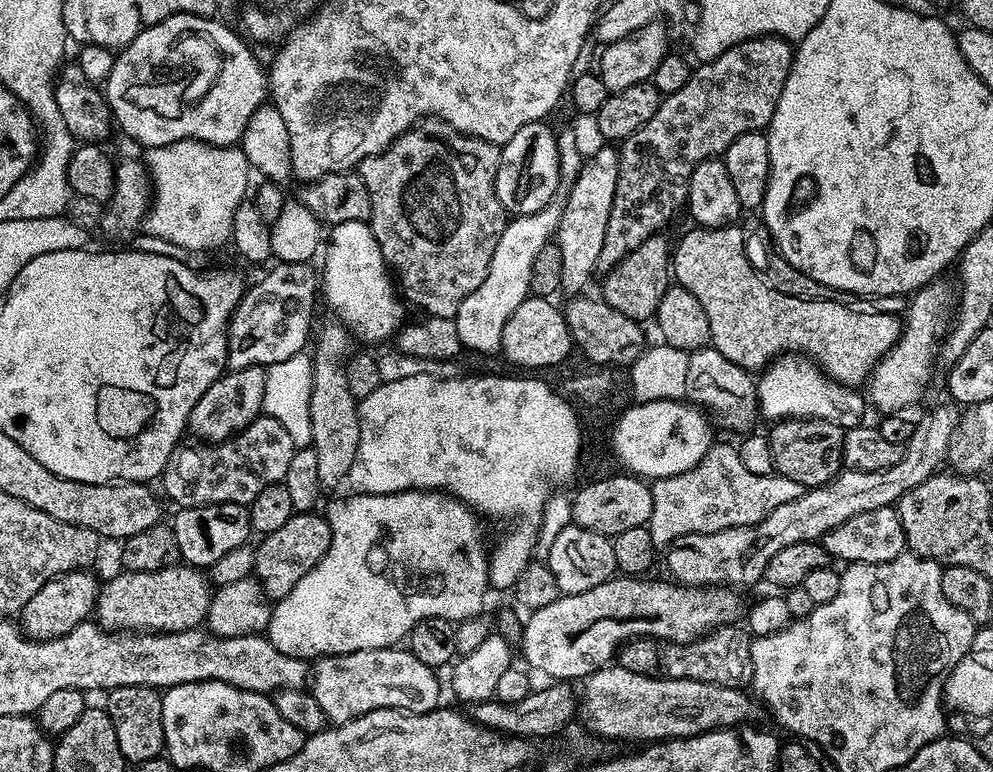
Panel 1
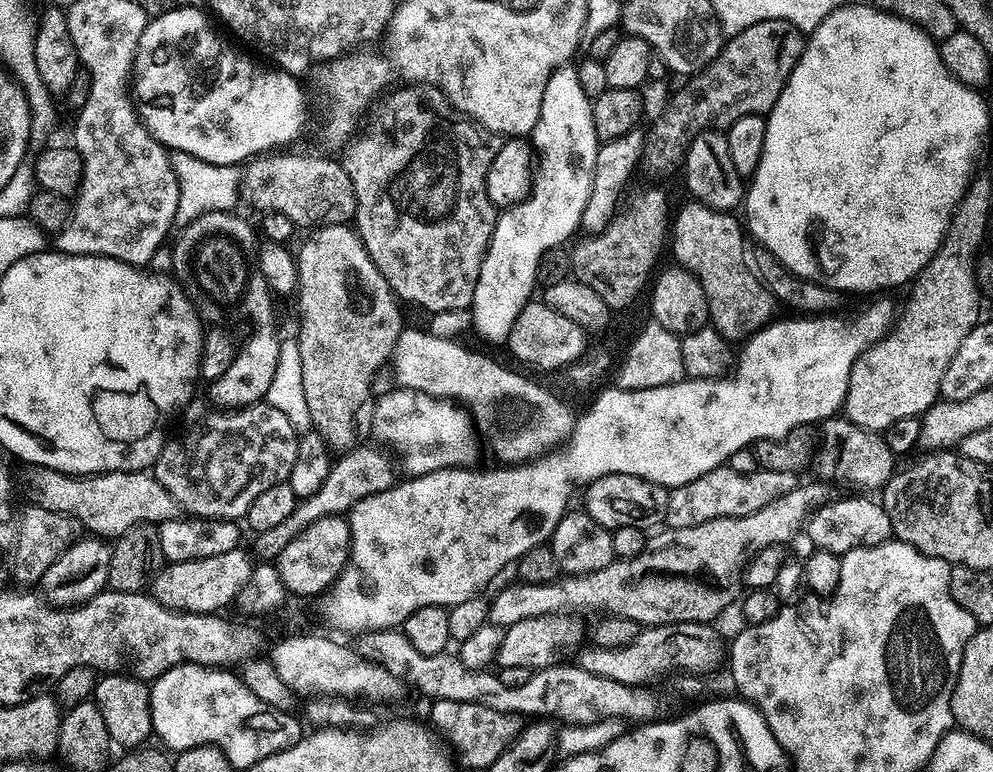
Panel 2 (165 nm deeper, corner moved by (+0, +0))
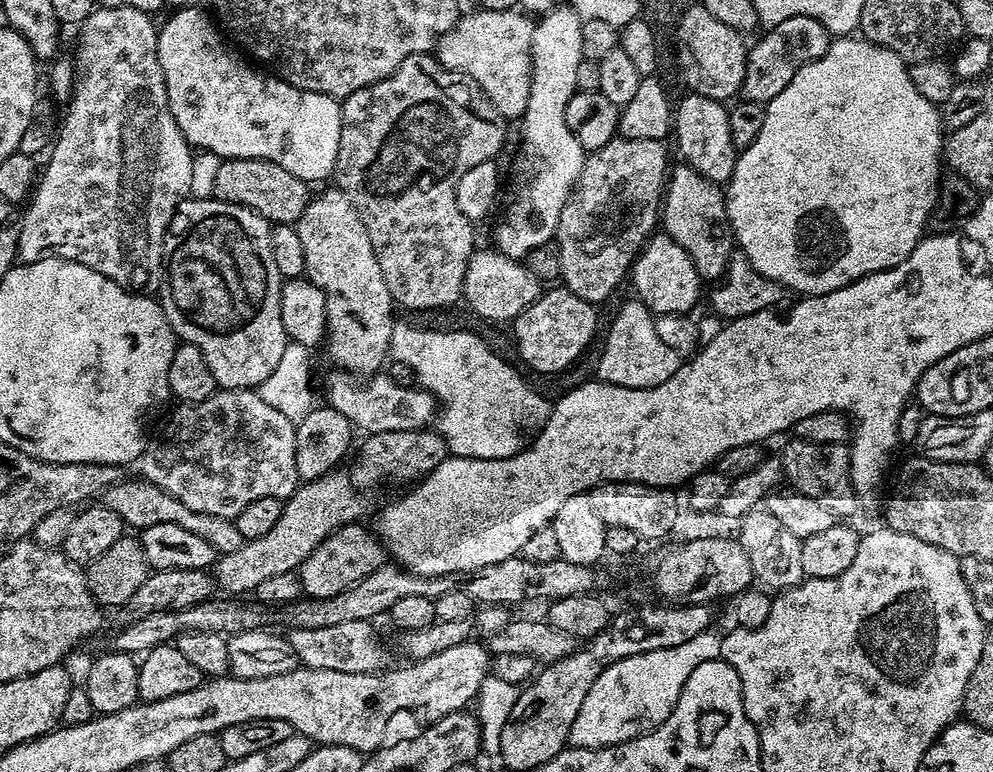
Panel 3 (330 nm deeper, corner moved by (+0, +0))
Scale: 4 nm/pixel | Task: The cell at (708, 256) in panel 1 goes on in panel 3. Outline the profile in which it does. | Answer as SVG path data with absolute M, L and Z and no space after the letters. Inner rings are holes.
M680 162L671 169L666 180L666 191L662 197L662 228L694 262L701 281L716 282L728 268L728 260L734 251L734 233L728 220L728 206L721 185L715 184L690 167Z

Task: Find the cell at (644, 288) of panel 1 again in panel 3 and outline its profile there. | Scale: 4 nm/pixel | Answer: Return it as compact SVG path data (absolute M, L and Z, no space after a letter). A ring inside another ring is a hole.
M617 135L616 139L606 142L602 150L587 153L576 188L562 210L554 242L562 258L560 275L563 287L593 306L600 306L623 280L625 283L641 248L648 237L653 235L655 228L652 227L655 224L657 227L658 217L662 212L662 197L666 191L666 177L670 172L668 152L664 147L666 144L662 140Z

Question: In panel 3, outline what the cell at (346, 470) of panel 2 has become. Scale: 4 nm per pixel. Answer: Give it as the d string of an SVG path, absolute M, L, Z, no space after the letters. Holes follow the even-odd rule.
M431 427L393 432L373 432L363 437L364 441L355 449L356 461L350 467L352 483L357 489L376 488L379 484L400 484L403 480L419 481L429 476L435 468L449 458L445 438Z

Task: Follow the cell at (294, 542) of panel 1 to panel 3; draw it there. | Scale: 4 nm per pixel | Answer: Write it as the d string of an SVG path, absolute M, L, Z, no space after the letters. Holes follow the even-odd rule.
M357 522L342 526L337 532L331 532L312 553L300 564L298 575L305 597L321 600L334 594L342 594L362 578L374 574L386 562L386 549L375 531L367 532L363 523Z

